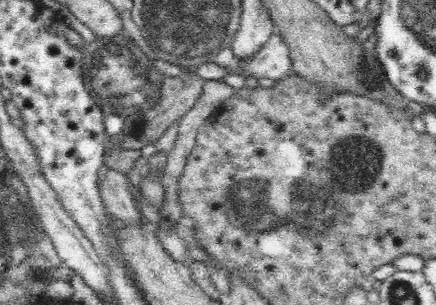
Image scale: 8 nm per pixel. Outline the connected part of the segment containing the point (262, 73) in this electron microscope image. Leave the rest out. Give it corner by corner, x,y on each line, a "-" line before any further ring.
272,32
268,41
247,61
236,60
229,65
231,71
234,73
243,73
246,77
267,77
267,79
279,80
281,77
285,77
291,73
291,55
288,46
283,42
282,37
278,32

